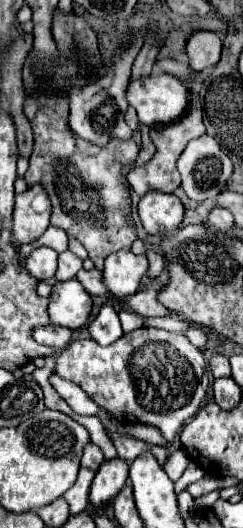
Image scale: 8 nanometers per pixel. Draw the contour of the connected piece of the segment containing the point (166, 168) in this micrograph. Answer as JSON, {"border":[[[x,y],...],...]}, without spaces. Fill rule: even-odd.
{"border":[[[191,97],[191,107],[189,107],[189,115],[185,115],[179,123],[173,123],[173,125],[165,125],[165,127],[153,127],[149,131],[151,135],[151,141],[155,143],[157,147],[157,153],[153,155],[153,159],[141,167],[133,167],[127,175],[127,181],[131,185],[131,189],[143,197],[145,193],[149,191],[161,191],[161,193],[175,193],[175,189],[181,185],[181,179],[179,179],[179,171],[175,167],[179,155],[185,151],[187,143],[199,135],[205,133],[205,125],[203,125],[203,111],[201,111],[201,105],[197,101],[197,97]]]}

